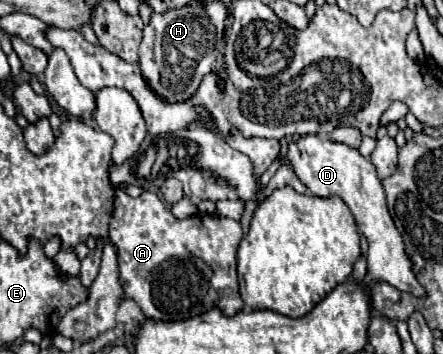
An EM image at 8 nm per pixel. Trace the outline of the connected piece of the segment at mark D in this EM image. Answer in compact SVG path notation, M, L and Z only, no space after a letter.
M305 136L305 138L299 138L297 144L289 146L289 160L293 164L295 174L311 190L313 196L319 196L319 198L337 196L351 210L359 232L369 242L369 252L367 252L369 270L363 280L367 286L369 284L373 286L377 282L387 282L401 292L409 292L419 298L427 296L427 290L423 288L423 284L419 284L411 268L411 258L407 256L403 248L403 238L399 236L399 230L395 228L391 214L387 210L383 184L377 178L375 166L367 158L363 158L357 150L345 144L321 140L319 136Z

